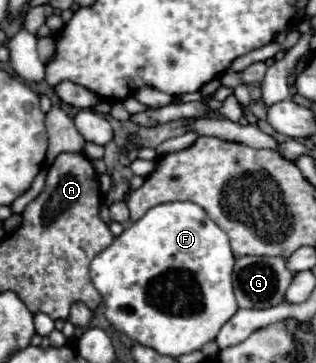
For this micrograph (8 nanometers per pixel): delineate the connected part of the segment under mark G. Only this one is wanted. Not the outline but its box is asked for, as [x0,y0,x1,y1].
[234,256,294,308]

